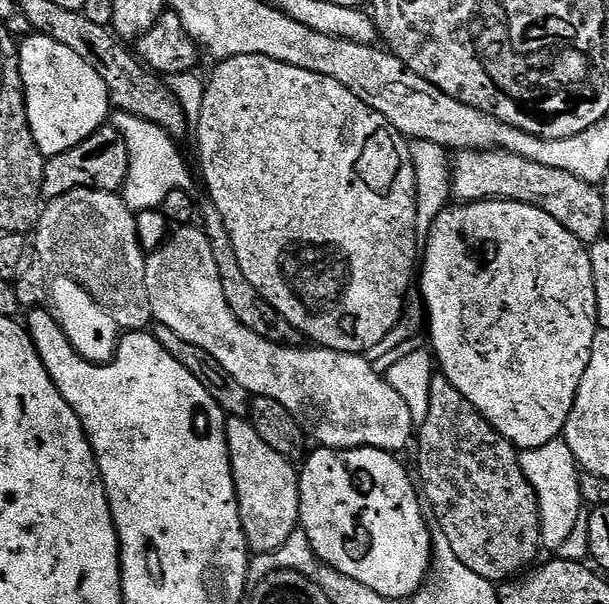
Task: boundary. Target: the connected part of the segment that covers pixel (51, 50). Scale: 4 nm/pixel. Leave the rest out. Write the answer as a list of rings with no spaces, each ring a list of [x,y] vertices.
[[[33,33],[19,43],[18,49],[30,132],[34,132],[34,144],[38,144],[45,159],[70,152],[109,121],[106,84],[74,48],[66,48],[66,44],[58,44],[45,34]]]

